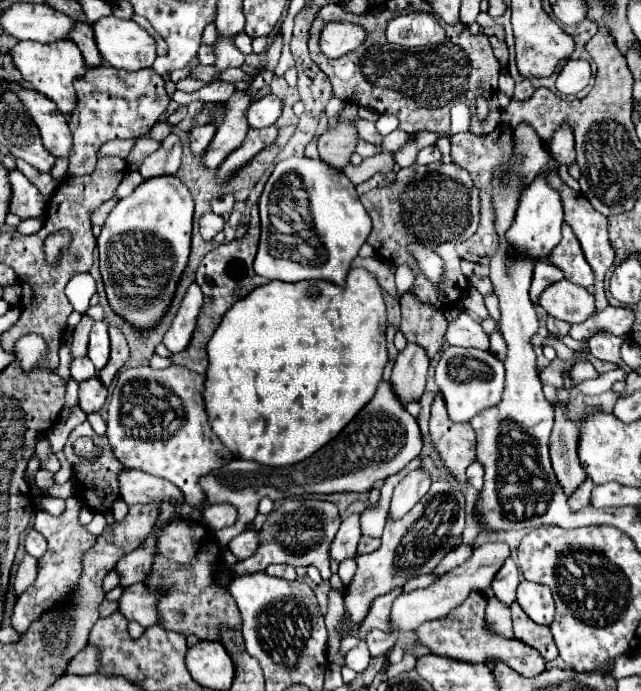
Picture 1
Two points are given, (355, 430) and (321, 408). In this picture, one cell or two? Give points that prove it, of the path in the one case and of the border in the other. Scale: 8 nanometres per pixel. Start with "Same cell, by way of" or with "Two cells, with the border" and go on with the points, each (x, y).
Two cells, with the border (266, 466), (291, 466), (291, 464), (296, 464), (310, 458), (317, 450), (320, 450), (345, 429), (345, 426), (373, 399), (378, 385), (382, 381)

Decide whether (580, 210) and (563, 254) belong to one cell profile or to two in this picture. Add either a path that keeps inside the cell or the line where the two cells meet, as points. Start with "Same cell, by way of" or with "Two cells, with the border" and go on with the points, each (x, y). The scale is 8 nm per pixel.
Two cells, with the border (564, 223), (567, 223), (573, 229), (583, 249), (584, 257), (593, 269), (595, 283), (592, 290)

